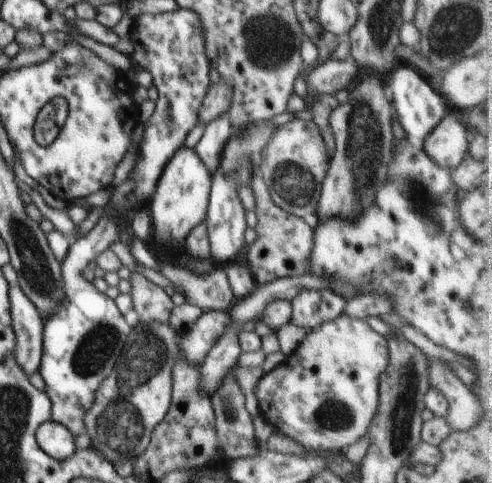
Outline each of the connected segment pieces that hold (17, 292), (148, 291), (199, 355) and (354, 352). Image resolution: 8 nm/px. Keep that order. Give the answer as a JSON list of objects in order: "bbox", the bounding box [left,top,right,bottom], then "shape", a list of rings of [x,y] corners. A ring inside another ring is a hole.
[{"bbox":[9,286,44,376],"shape":[[[19,286],[9,288],[12,326],[16,334],[18,366],[29,376],[38,373],[42,360],[42,331],[44,328],[38,308]]]},{"bbox":[129,272,173,324],"shape":[[[131,272],[129,279],[132,290],[132,304],[138,314],[138,321],[143,324],[171,324],[170,314],[173,301],[163,288],[148,280],[139,272]]]},{"bbox":[179,310,232,365],"shape":[[[228,310],[204,311],[187,330],[187,334],[181,337],[179,346],[184,353],[186,364],[201,365],[214,344],[221,336],[224,336],[230,324],[232,324],[232,318],[228,316]]]},{"bbox":[254,314,388,451],"shape":[[[342,314],[332,322],[310,329],[296,351],[272,372],[265,373],[256,384],[254,396],[258,398],[260,413],[268,424],[275,427],[275,432],[296,440],[312,451],[345,451],[350,444],[369,434],[370,422],[374,420],[380,404],[378,382],[388,361],[387,337],[373,330],[366,320]]]}]

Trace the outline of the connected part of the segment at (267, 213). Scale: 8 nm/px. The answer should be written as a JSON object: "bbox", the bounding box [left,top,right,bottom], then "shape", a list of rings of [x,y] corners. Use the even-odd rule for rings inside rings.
{"bbox":[248,168,314,286],"shape":[[[259,168],[252,170],[250,178],[251,187],[253,188],[254,212],[257,216],[255,230],[257,239],[250,245],[248,250],[248,267],[255,278],[255,282],[264,286],[270,284],[272,280],[278,278],[295,277],[308,273],[310,270],[310,252],[314,246],[313,227],[304,219],[282,210],[273,200],[264,182]]]}

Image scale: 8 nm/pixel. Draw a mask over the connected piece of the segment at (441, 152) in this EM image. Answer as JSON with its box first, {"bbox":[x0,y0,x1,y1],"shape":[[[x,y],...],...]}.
{"bbox":[424,112,471,169],"shape":[[[446,112],[438,126],[426,137],[424,152],[442,168],[455,169],[468,156],[471,129],[452,112]]]}

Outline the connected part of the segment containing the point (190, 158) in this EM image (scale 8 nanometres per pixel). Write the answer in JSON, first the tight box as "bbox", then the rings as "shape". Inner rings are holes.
{"bbox":[149,147,211,256],"shape":[[[182,147],[164,166],[158,186],[149,200],[153,218],[153,247],[162,256],[174,255],[186,242],[192,228],[205,222],[211,191],[210,172],[194,150]]]}

